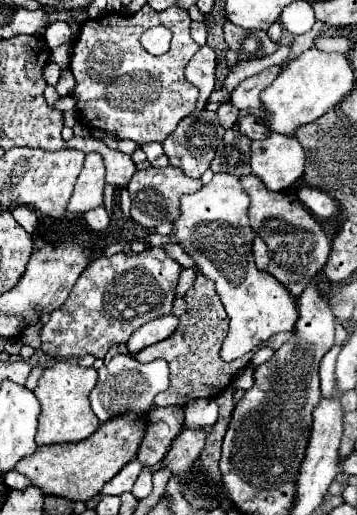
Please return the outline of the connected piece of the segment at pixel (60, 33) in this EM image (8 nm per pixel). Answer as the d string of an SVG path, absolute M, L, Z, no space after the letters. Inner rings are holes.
M55 22L47 28L45 32L45 42L49 48L55 48L55 46L61 46L61 44L69 44L73 32L71 32L71 26L65 24L65 22Z

